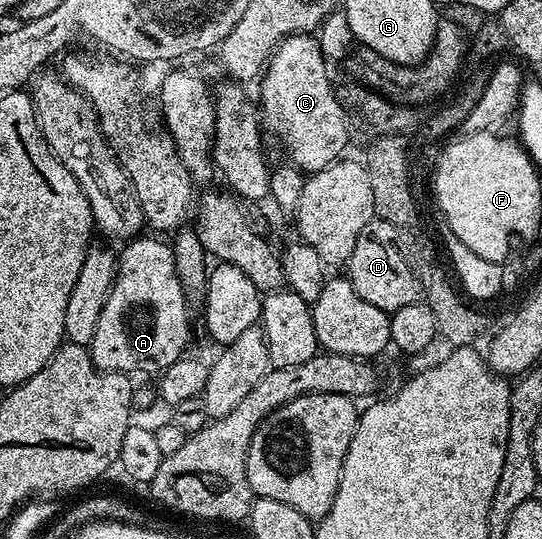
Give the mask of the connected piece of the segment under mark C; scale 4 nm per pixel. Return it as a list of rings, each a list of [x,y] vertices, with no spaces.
[[[312,33],[292,34],[287,36],[273,50],[269,64],[259,79],[261,85],[261,102],[259,98],[259,117],[263,123],[266,135],[274,134],[285,145],[285,154],[297,159],[302,166],[318,167],[329,162],[340,150],[345,140],[345,129],[342,121],[345,119],[343,108],[335,93],[335,86],[329,83],[330,67],[325,61],[316,37]]]

